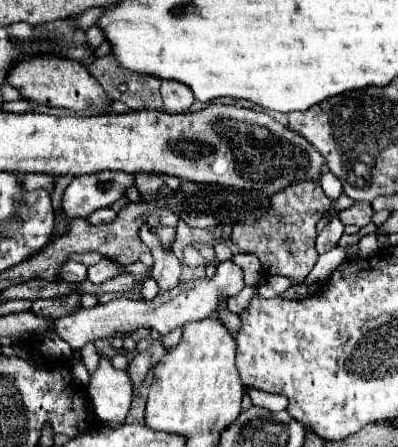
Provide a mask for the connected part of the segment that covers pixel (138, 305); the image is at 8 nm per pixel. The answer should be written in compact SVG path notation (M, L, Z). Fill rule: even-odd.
M224 261L216 267L216 275L212 279L194 279L188 283L180 283L178 287L166 291L164 295L156 295L152 301L146 299L128 299L120 297L114 301L108 301L106 305L96 305L92 309L80 309L72 315L64 315L60 319L54 319L54 329L56 333L72 347L72 351L80 351L88 341L102 339L102 337L116 337L120 335L130 335L138 329L156 329L160 335L168 335L176 327L182 327L190 323L192 319L204 319L214 313L220 295L232 297L244 287L242 279L242 269L232 263Z

